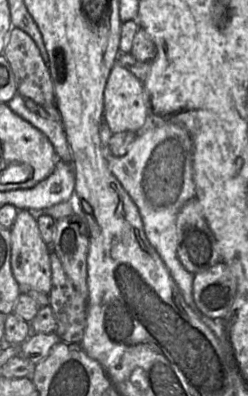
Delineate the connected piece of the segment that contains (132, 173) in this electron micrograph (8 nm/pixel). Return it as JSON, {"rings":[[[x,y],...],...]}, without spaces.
{"rings":[[[149,113],[142,131],[138,133],[128,152],[122,157],[117,157],[109,149],[109,139],[113,134],[102,119],[100,126],[102,140],[108,141],[102,153],[112,174],[136,204],[146,237],[167,267],[185,303],[197,313],[192,295],[194,274],[184,268],[177,256],[176,229],[176,219],[180,210],[185,203],[195,198],[193,142],[180,124],[159,120]]]}

